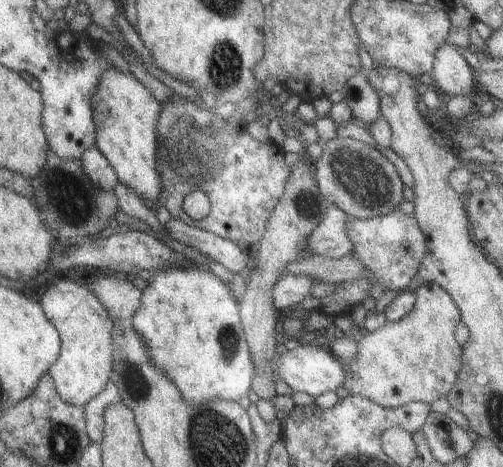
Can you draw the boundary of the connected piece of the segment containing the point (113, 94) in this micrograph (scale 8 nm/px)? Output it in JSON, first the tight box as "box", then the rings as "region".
{"box":[91,66,161,200],"region":[[[107,66],[99,84],[91,96],[91,118],[95,126],[95,146],[105,156],[117,180],[129,186],[141,200],[155,200],[161,192],[161,176],[157,174],[155,152],[157,152],[157,132],[155,124],[161,112],[161,104],[151,96],[151,92],[139,84],[131,74],[119,68]]]}

